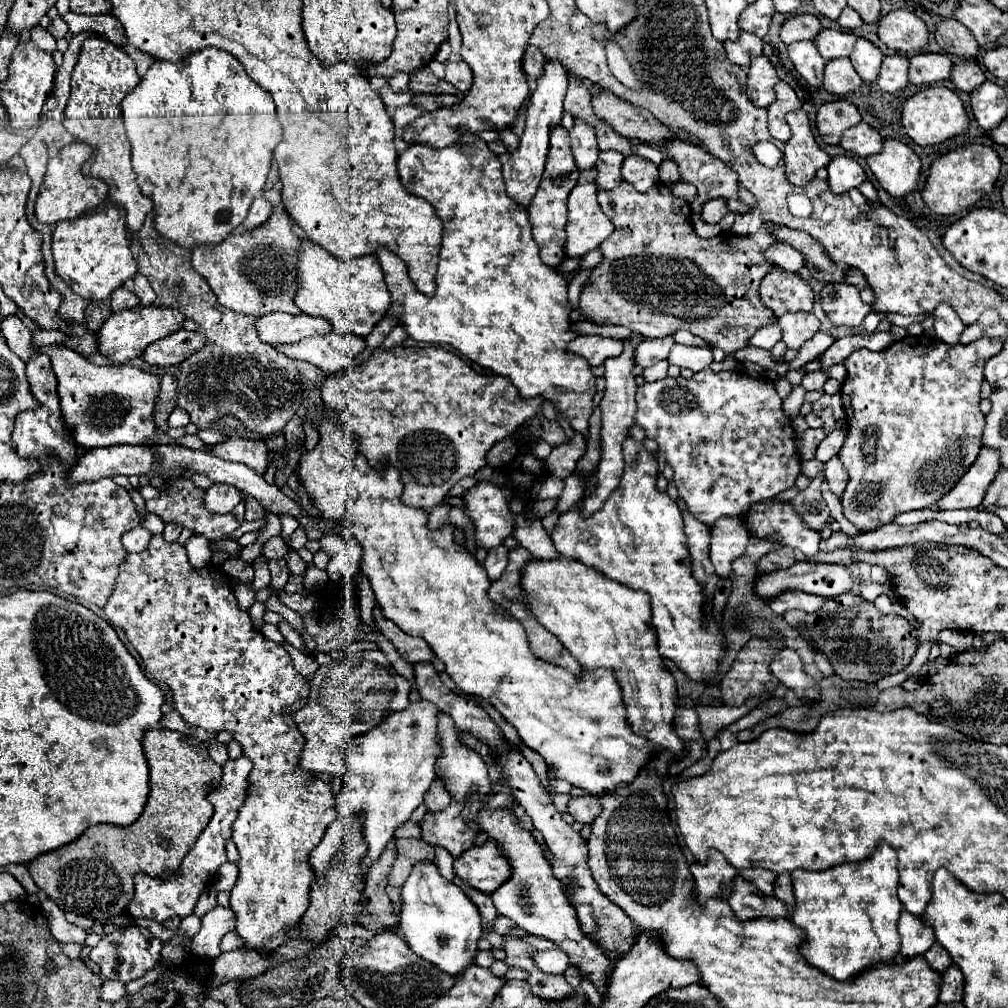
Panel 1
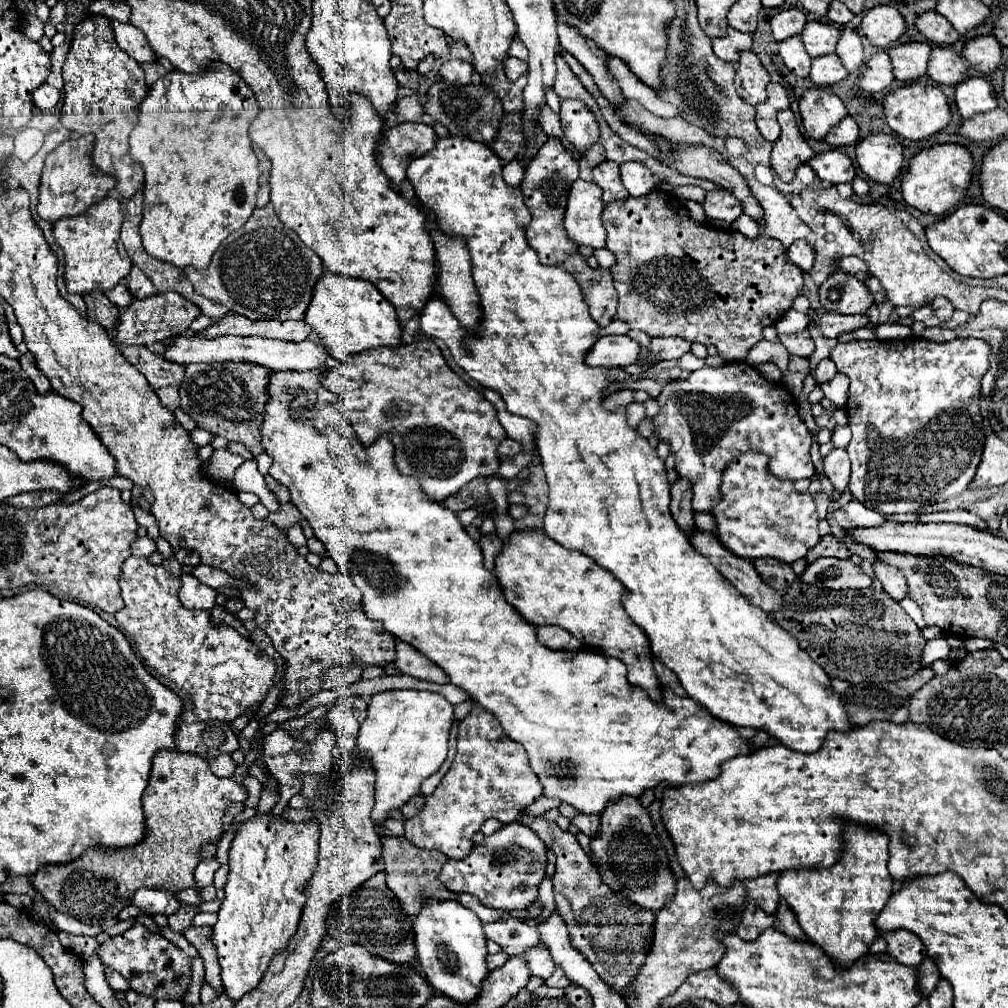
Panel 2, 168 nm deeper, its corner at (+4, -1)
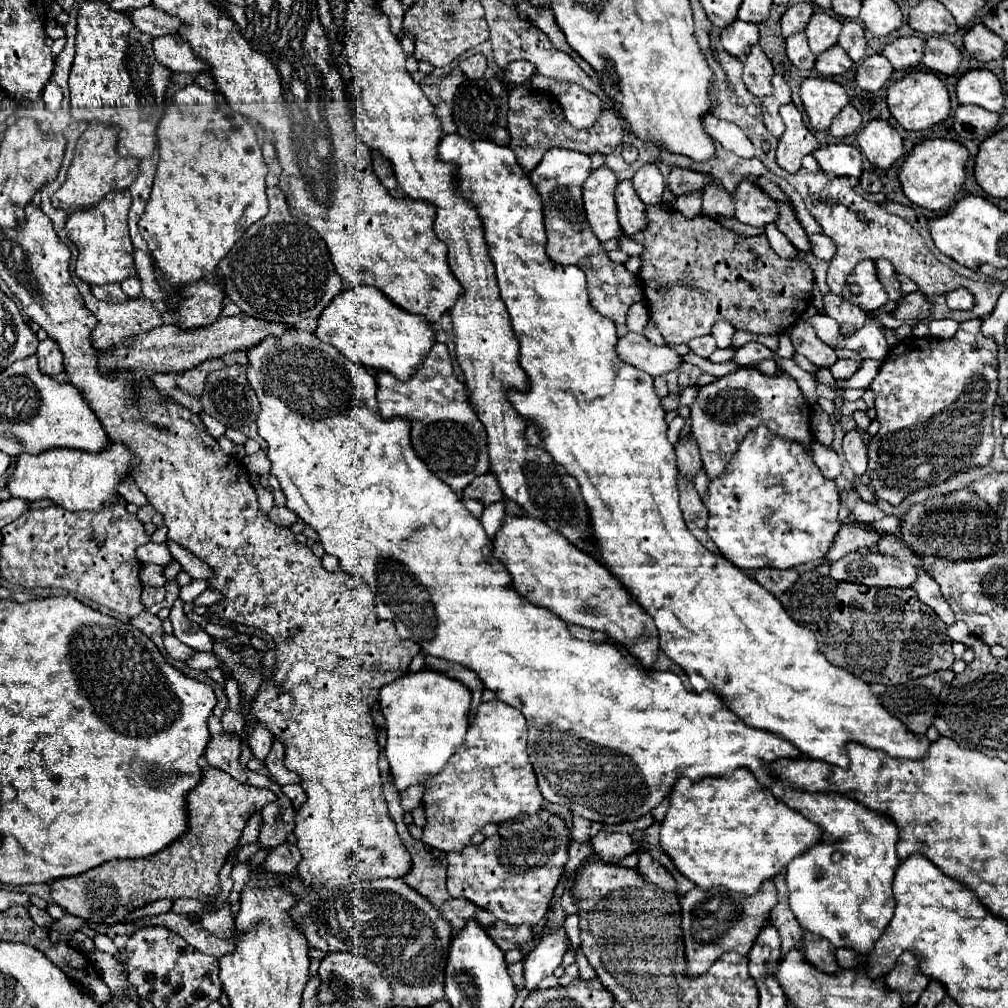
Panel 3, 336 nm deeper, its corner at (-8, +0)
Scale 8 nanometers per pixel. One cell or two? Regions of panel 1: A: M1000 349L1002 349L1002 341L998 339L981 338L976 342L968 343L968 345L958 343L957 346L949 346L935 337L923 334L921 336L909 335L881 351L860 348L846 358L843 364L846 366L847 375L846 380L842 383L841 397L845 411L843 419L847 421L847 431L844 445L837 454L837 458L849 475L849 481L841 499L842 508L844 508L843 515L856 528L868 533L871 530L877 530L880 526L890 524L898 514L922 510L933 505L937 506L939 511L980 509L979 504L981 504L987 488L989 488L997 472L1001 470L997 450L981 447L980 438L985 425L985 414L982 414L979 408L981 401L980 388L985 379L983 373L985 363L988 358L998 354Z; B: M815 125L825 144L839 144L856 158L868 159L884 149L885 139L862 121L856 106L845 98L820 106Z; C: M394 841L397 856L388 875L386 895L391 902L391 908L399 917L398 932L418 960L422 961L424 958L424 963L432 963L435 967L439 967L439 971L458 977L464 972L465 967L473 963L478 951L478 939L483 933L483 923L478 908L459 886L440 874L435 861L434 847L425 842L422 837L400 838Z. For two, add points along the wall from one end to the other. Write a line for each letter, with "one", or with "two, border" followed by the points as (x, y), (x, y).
A: two, border (982, 448), (977, 453), (973, 462), (935, 504)
B: two, border (861, 121), (843, 132), (840, 144)
C: two, border (434, 861), (421, 860), (411, 868), (401, 885), (398, 913)

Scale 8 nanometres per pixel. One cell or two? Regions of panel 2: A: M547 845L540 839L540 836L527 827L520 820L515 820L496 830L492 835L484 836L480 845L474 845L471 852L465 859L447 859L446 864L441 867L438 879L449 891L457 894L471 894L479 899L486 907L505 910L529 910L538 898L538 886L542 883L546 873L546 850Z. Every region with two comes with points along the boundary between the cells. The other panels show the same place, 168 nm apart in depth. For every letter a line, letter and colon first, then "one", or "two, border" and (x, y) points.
A: one

